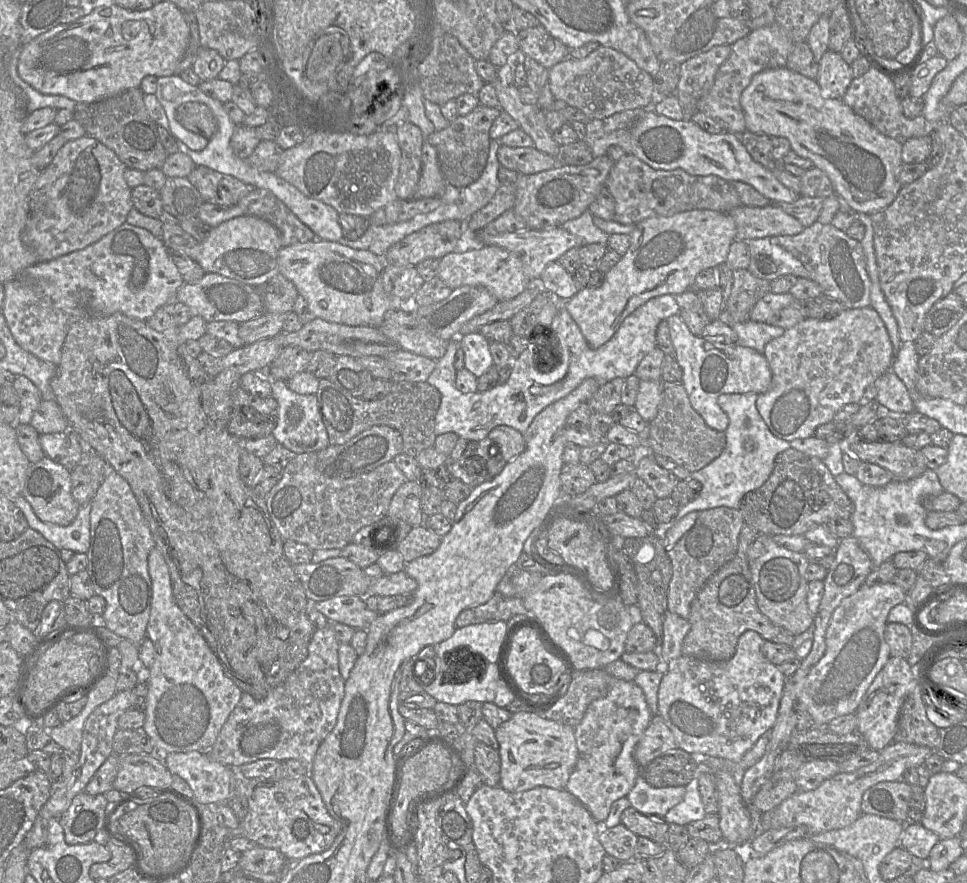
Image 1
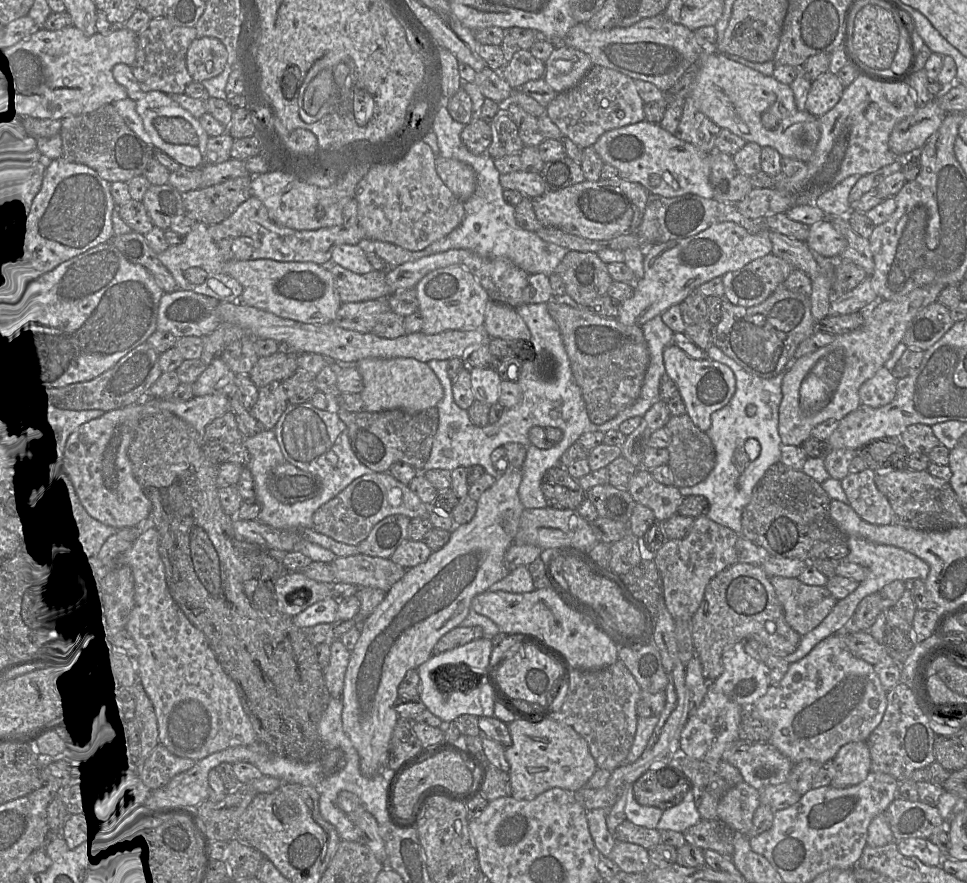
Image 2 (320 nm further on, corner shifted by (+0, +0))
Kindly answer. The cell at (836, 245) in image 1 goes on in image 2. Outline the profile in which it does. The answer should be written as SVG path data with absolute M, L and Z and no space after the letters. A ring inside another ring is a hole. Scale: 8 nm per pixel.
M770 253L766 256L751 261L741 269L728 272L722 276L724 297L731 303L750 307L765 301L793 270L788 262Z

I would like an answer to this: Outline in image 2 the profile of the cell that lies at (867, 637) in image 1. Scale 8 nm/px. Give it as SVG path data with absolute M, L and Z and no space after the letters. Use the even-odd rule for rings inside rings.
M847 628L818 643L805 657L789 665L782 680L770 685L751 711L771 728L769 743L793 764L805 759L829 763L839 749L849 743L867 741L880 724L887 708L887 691L875 672L874 665L855 657L846 646Z

